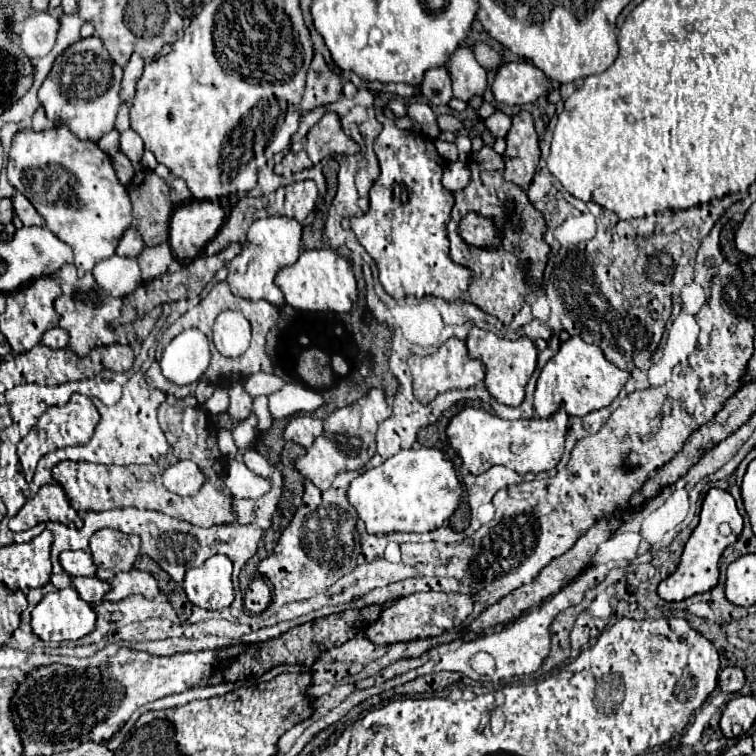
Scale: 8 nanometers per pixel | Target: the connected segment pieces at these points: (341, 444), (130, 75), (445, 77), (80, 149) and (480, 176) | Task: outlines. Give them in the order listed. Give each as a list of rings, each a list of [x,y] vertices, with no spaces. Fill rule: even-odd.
[[[370,389],[362,399],[342,409],[336,409],[324,421],[324,433],[314,441],[308,453],[296,459],[296,469],[300,475],[310,479],[318,489],[330,489],[334,477],[344,471],[362,469],[376,453],[376,429],[378,423],[392,417],[392,407],[386,403],[382,389]]]
[[[134,53],[130,63],[124,67],[124,79],[122,79],[122,91],[120,91],[120,97],[126,105],[132,105],[132,97],[134,97],[140,77],[142,77],[142,71],[144,71],[144,61],[142,61],[142,57],[138,57]]]
[[[434,67],[424,73],[420,83],[420,93],[432,105],[446,105],[452,99],[452,81],[446,67]]]
[[[58,127],[50,131],[34,131],[34,129],[20,129],[12,139],[12,149],[8,157],[8,181],[20,193],[24,193],[30,203],[42,213],[46,219],[46,227],[64,243],[68,243],[74,251],[74,265],[78,267],[78,275],[92,271],[92,267],[114,255],[116,245],[122,233],[130,227],[132,221],[132,205],[126,193],[126,187],[118,181],[110,157],[102,153],[96,143],[78,139],[68,127]]]
[[[482,147],[468,157],[468,167],[472,171],[472,179],[466,189],[454,193],[456,205],[452,209],[452,219],[448,223],[448,239],[450,239],[450,255],[458,265],[468,267],[474,273],[474,279],[468,287],[470,299],[482,311],[498,317],[506,327],[512,323],[514,315],[522,309],[526,295],[538,291],[542,287],[542,275],[548,261],[550,247],[542,241],[546,231],[546,223],[542,213],[534,209],[528,201],[526,193],[508,183],[504,175],[504,161],[492,147]],[[468,213],[478,213],[494,223],[500,229],[500,245],[498,247],[472,247],[462,241],[458,233],[458,225],[462,217]]]

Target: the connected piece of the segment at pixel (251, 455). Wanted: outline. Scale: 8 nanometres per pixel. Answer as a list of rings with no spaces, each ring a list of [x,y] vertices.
[[[246,451],[242,459],[244,459],[246,467],[252,469],[256,475],[262,475],[262,477],[270,475],[270,465],[268,465],[268,461],[258,451]]]

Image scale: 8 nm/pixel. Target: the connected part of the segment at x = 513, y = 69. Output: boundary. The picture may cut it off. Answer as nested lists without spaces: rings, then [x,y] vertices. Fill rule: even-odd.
[[[528,61],[504,63],[494,77],[492,93],[506,105],[534,103],[548,93],[548,77]]]

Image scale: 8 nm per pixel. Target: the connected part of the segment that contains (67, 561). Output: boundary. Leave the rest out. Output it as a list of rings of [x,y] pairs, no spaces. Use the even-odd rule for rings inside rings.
[[[64,551],[64,553],[60,553],[60,565],[72,577],[78,577],[78,575],[94,577],[96,575],[96,565],[92,561],[92,555],[86,551]]]

